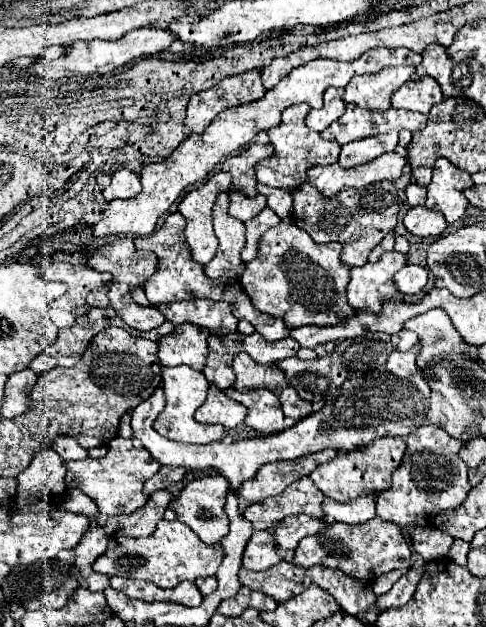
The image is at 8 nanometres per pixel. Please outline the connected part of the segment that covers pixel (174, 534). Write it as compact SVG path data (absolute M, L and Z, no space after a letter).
M161 521L155 533L149 537L119 537L109 539L107 551L95 561L93 569L103 575L117 575L127 579L151 581L161 589L173 589L181 581L195 581L197 577L215 575L223 561L223 547L219 543L203 543L187 525L181 521Z

